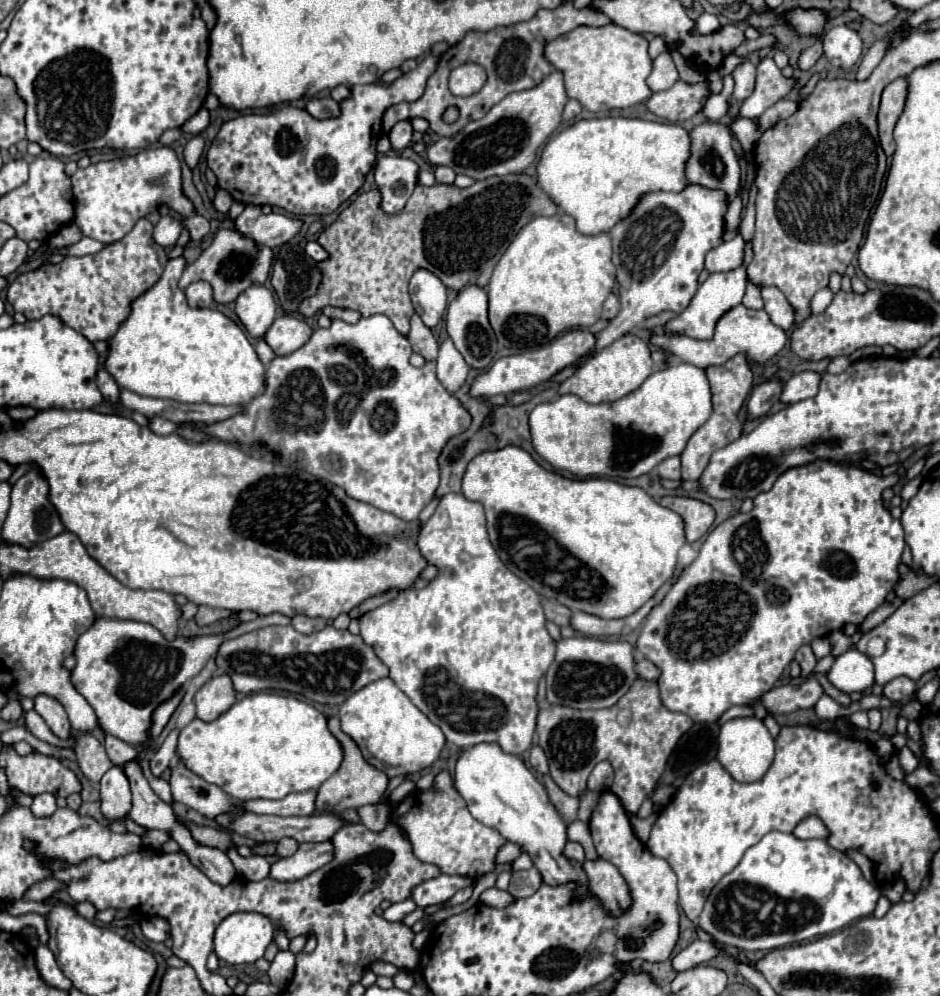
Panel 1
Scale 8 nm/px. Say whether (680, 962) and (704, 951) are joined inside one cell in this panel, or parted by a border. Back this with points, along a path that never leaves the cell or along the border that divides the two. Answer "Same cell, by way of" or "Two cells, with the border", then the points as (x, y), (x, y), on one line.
Same cell, by way of (696, 958)

